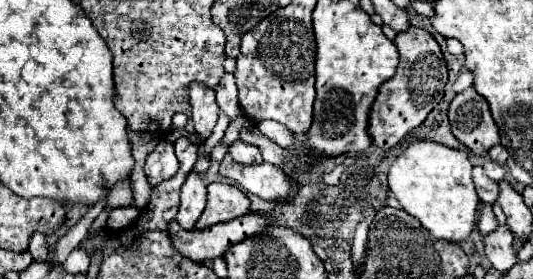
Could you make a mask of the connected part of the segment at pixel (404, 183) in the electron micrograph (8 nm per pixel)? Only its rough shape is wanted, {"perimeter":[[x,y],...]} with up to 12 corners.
{"perimeter":[[415,141],[389,189],[435,239],[469,239],[479,217],[471,161]]}

